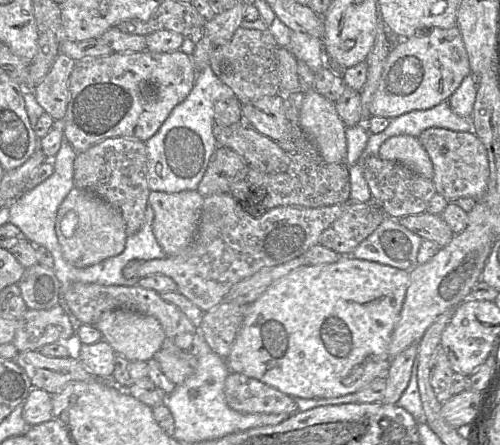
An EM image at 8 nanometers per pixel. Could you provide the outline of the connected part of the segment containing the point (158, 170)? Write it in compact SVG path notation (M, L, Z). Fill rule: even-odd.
M209 65L197 72L194 87L187 98L172 110L156 134L145 142L150 191L178 193L198 189L218 147L214 135L214 105L232 97L236 97L233 90L215 75Z

